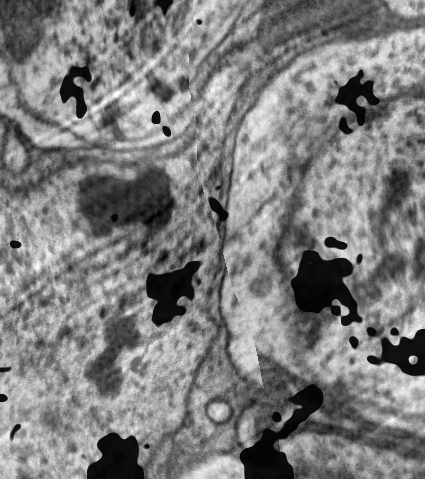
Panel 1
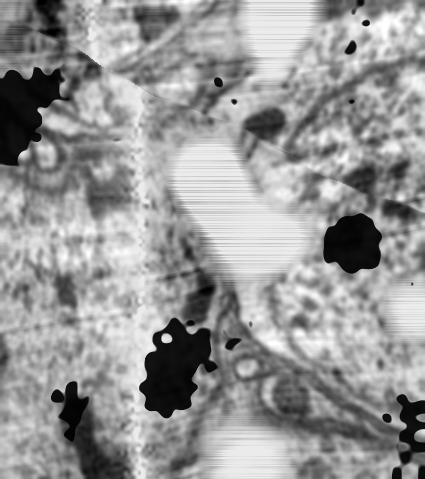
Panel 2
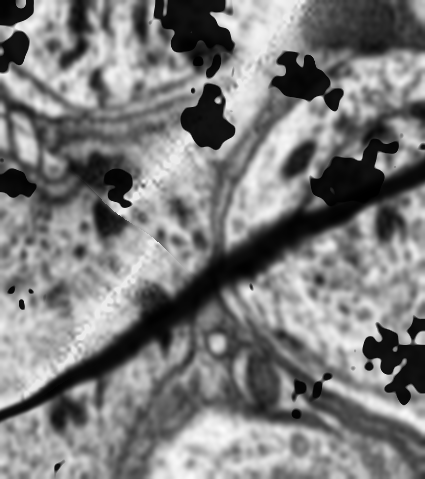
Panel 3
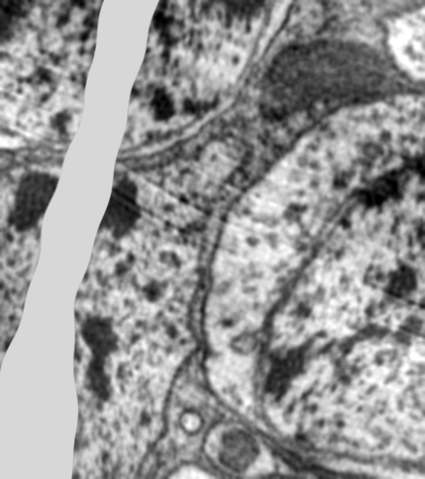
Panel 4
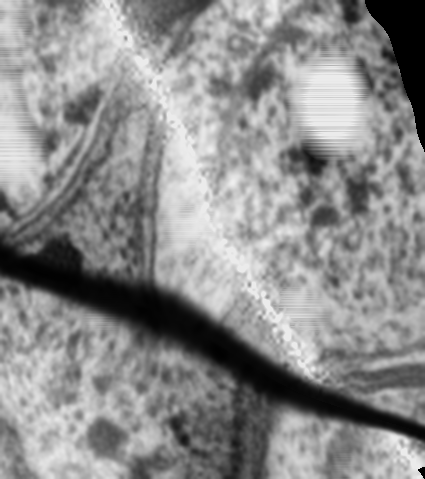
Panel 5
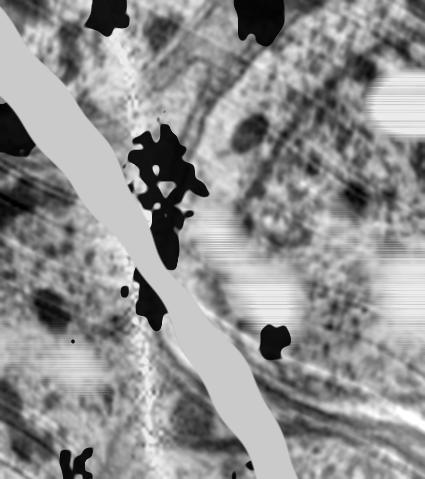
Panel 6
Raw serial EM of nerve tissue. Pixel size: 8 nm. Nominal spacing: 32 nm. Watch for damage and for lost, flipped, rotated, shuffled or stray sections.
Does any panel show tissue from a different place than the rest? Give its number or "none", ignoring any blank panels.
none

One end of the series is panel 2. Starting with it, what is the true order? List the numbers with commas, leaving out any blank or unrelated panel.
2, 6, 3, 5, 4, 1

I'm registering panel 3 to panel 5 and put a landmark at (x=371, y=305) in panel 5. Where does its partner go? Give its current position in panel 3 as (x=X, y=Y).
(x=355, y=328)

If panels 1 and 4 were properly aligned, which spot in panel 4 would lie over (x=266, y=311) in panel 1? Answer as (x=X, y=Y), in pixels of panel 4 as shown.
(x=242, y=368)

